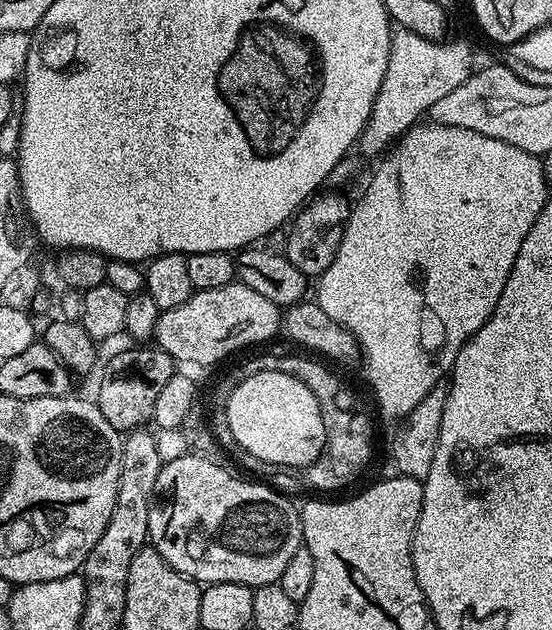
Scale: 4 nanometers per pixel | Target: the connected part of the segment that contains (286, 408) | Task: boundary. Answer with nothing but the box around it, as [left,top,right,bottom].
[225,372,327,468]

